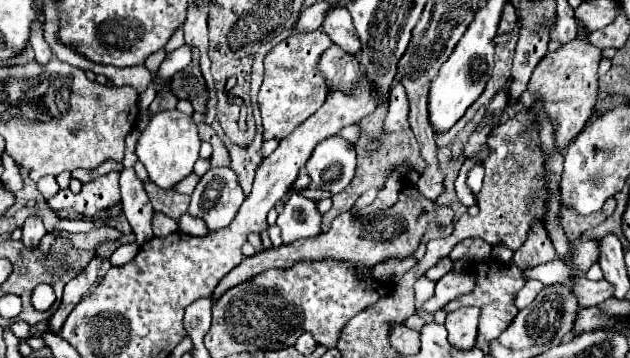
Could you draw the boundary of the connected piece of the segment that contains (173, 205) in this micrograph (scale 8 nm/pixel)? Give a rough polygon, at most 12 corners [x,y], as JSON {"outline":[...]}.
{"outline":[[145,182],[153,210],[173,220],[187,212],[189,196]]}

